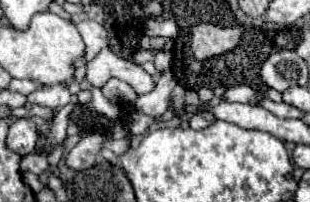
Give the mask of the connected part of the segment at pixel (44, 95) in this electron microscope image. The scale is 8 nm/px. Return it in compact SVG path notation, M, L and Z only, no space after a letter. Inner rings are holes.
M44 85L42 89L28 95L27 100L32 105L50 107L56 113L70 103L70 93L64 85Z

